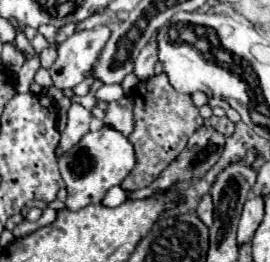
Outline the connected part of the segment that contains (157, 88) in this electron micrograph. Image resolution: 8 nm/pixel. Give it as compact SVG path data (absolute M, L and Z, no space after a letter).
M164 73L152 77L150 81L136 85L130 91L130 97L134 101L136 129L128 139L132 141L134 151L136 151L136 167L128 173L128 177L120 185L120 187L124 187L124 191L136 191L136 189L148 187L158 177L158 173L164 169L164 165L170 165L186 149L188 137L200 125L208 125L208 127L216 129L218 133L222 133L224 137L230 137L234 133L234 125L228 117L202 119L198 109L192 105L190 95L176 93L172 89L172 85L168 83L168 79L164 77Z

